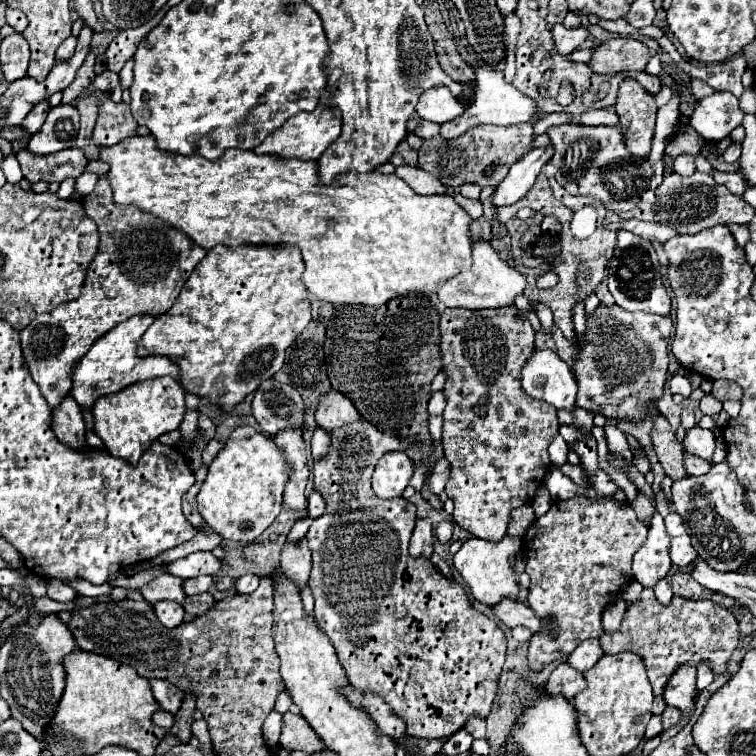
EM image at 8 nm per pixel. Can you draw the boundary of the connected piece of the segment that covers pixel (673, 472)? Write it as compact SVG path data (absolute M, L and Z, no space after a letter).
M655 414L655 416L653 416L653 422L655 422L653 434L651 434L651 438L653 438L653 448L655 448L655 452L657 452L659 462L661 462L663 468L665 468L667 476L669 476L673 482L687 478L689 474L687 474L687 470L685 470L685 466L683 466L683 454L685 454L685 450L683 450L683 446L679 444L675 432L671 430L667 418L661 416L661 414Z

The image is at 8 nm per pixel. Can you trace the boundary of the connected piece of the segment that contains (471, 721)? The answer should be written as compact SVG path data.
M470 716L464 728L474 737L474 739L486 738L485 719L479 716Z

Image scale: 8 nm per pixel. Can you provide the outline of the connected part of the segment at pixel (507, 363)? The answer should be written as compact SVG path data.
M505 306L495 310L467 310L447 308L441 314L441 356L443 372L447 374L445 396L447 408L443 412L443 448L445 458L451 464L451 478L445 486L447 496L455 504L453 522L457 522L471 536L499 542L505 536L511 510L531 504L539 486L549 472L547 446L553 436L559 434L559 422L555 408L547 402L533 400L523 394L519 374L523 362L535 350L535 332L529 320L517 316L517 308Z

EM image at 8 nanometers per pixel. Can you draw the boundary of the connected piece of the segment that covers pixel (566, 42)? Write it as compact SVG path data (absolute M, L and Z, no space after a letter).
M555 24L553 30L553 42L555 42L555 50L563 56L571 54L573 50L577 50L589 36L589 32L581 26L581 28L575 28L575 30L567 30L563 24Z

